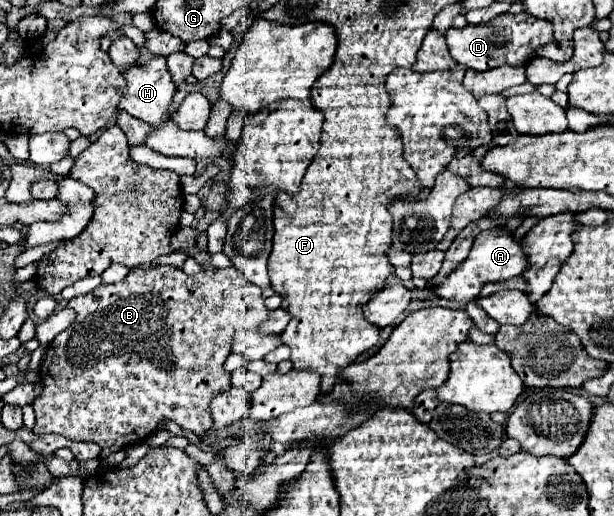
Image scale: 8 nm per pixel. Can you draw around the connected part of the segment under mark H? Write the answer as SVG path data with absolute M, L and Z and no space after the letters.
M154 57L146 65L132 67L130 73L124 73L124 79L126 79L126 95L120 103L120 109L124 109L132 117L138 117L138 119L142 119L154 127L172 119L172 113L168 113L168 107L174 99L176 85L174 85L172 75L166 67L166 57Z

